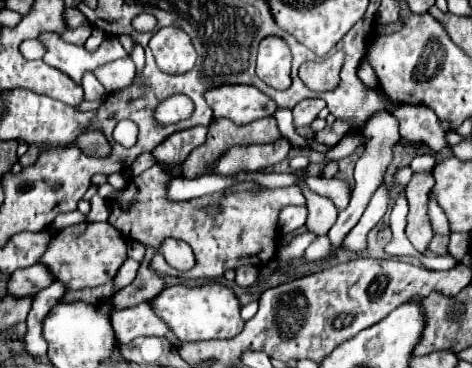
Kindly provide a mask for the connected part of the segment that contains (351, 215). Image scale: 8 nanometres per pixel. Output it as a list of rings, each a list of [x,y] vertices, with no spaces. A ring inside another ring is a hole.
[[[378,113],[378,115],[374,115],[374,117],[366,123],[366,127],[364,127],[362,133],[366,135],[366,151],[364,151],[364,155],[358,159],[356,169],[354,169],[356,187],[354,187],[352,199],[350,199],[348,207],[346,207],[344,211],[340,211],[338,221],[336,221],[334,227],[328,231],[328,239],[330,239],[330,243],[332,243],[332,249],[336,249],[336,247],[342,243],[342,239],[346,237],[346,233],[348,233],[348,231],[358,223],[358,219],[362,217],[362,213],[364,213],[370,197],[374,195],[374,191],[376,191],[376,189],[380,187],[380,183],[382,183],[382,175],[386,173],[386,169],[388,169],[388,165],[390,165],[390,159],[392,159],[392,149],[394,149],[394,145],[396,145],[398,139],[400,139],[400,135],[398,135],[398,125],[396,125],[396,121],[394,121],[394,117],[392,117],[390,113]]]

